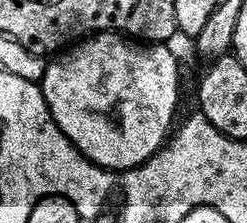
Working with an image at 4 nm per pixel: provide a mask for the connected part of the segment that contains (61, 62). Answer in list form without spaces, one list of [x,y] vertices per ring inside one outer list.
[[[103,31],[71,44],[65,51],[47,60],[40,84],[52,119],[79,153],[103,169],[133,171],[162,148],[175,124],[180,84],[177,63],[169,44],[132,43],[131,38],[121,32]]]

